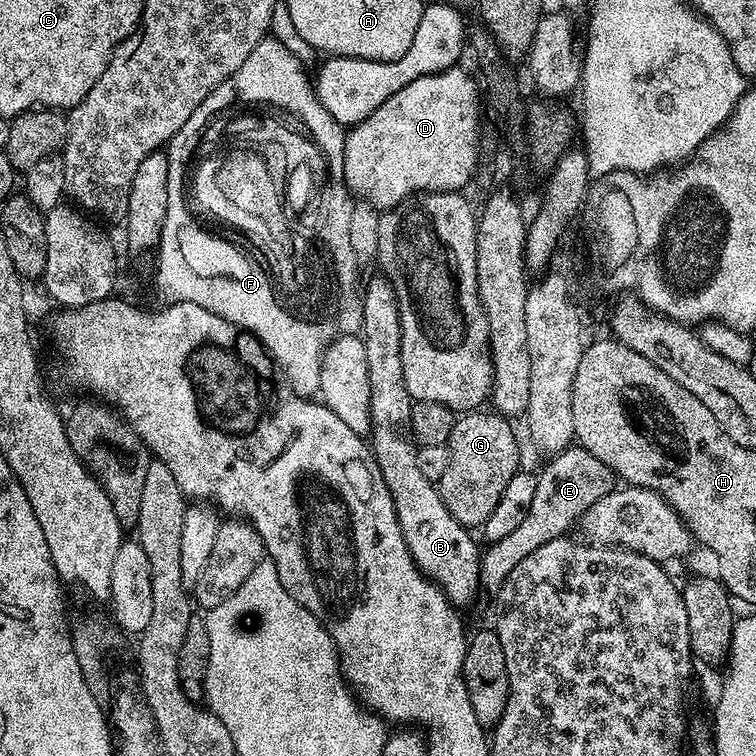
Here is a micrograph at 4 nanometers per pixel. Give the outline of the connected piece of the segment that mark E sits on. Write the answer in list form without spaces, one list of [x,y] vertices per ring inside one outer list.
[[[569,446],[562,452],[555,453],[552,460],[540,472],[532,486],[532,497],[526,510],[526,518],[506,538],[491,541],[483,549],[480,558],[480,588],[498,590],[506,582],[510,570],[526,558],[538,546],[546,546],[546,542],[561,539],[568,527],[575,525],[580,517],[598,502],[607,492],[613,491],[614,474],[594,454],[579,446]]]

